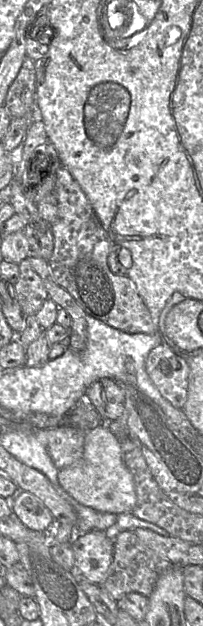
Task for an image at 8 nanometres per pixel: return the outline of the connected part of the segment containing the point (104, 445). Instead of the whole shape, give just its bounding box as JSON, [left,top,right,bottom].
[58,424,136,513]

